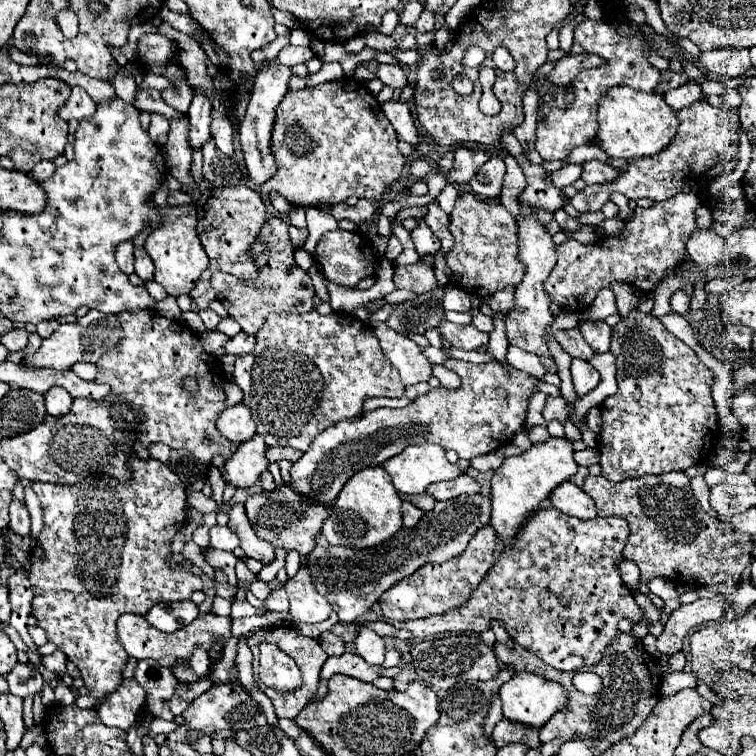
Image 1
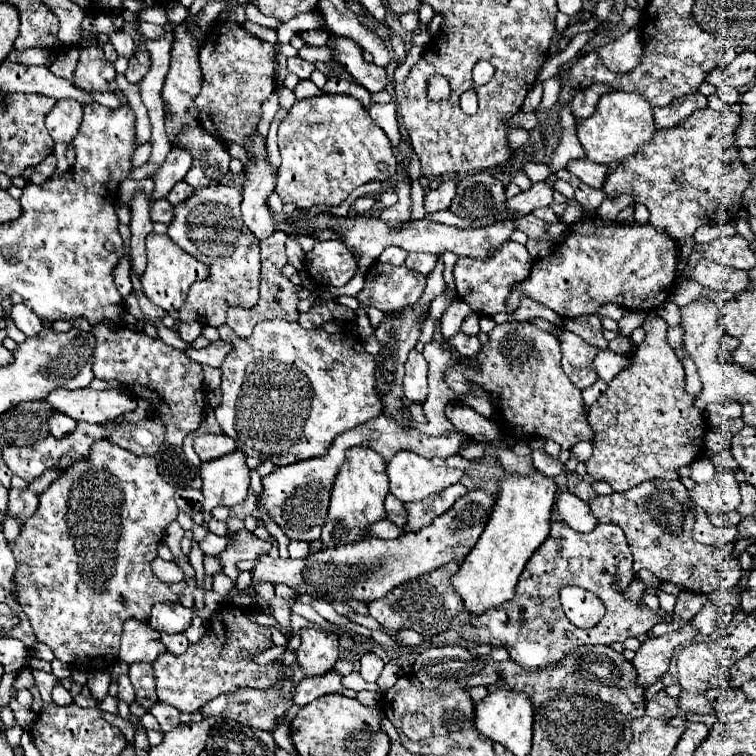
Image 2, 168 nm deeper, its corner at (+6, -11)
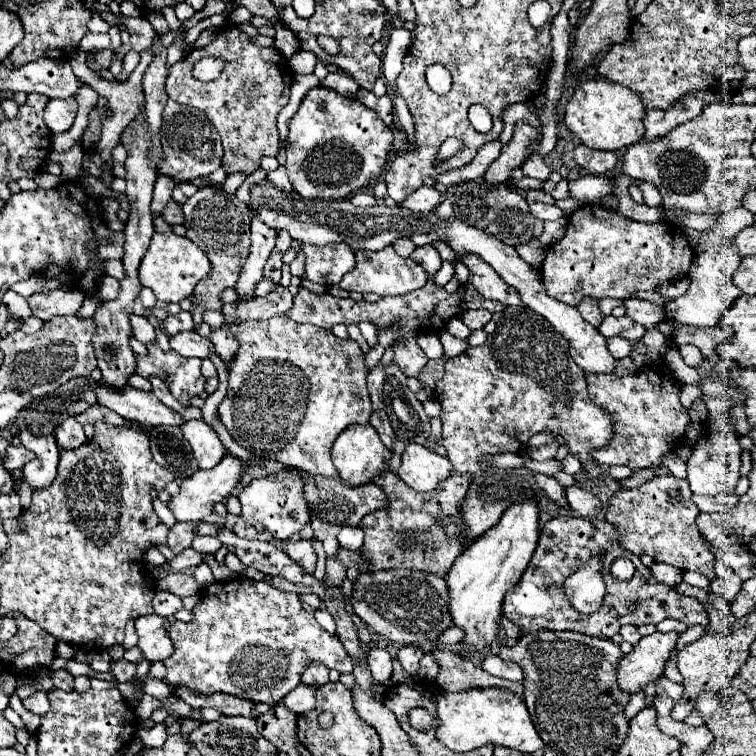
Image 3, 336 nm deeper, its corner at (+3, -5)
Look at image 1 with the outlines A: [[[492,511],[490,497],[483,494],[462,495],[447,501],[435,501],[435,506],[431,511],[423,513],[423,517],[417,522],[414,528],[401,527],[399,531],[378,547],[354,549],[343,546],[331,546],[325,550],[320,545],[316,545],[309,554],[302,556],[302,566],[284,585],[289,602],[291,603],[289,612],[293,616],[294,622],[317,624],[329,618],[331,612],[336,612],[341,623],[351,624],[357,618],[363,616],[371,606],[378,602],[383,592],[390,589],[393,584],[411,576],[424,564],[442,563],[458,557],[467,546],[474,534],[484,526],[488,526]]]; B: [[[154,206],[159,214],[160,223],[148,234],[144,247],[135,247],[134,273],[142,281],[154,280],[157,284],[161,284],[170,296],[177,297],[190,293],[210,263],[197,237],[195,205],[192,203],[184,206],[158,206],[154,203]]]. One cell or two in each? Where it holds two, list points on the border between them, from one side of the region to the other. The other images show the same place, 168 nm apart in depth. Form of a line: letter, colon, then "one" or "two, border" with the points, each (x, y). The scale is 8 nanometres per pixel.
A: two, border (302, 565), (309, 571), (312, 584), (331, 606), (332, 611)
B: two, border (144, 247), (152, 261), (153, 279)

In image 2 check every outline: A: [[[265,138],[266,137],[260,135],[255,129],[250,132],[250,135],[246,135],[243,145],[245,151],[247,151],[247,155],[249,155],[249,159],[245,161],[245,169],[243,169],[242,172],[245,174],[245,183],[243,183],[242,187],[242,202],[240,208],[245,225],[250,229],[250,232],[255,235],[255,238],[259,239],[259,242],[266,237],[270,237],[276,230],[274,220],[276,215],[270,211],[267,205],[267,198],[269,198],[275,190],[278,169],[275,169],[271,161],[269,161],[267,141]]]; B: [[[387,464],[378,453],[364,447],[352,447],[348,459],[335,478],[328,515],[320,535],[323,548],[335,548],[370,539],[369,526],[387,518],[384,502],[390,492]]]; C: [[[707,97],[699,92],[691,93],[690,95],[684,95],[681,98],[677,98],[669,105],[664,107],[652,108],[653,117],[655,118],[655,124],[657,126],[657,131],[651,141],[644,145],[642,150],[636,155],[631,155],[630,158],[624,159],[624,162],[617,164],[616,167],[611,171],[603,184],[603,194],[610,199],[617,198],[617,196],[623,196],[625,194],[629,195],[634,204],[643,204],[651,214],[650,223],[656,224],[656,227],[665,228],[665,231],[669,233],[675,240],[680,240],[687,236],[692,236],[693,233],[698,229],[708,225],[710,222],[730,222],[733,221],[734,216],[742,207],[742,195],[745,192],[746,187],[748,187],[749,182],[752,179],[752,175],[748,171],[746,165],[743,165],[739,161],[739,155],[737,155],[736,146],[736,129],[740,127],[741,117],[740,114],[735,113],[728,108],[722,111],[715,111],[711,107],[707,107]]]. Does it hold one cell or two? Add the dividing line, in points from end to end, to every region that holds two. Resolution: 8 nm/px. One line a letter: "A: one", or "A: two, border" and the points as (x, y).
A: one
B: one
C: two, border (706, 107), (694, 110), (679, 124), (657, 130)

